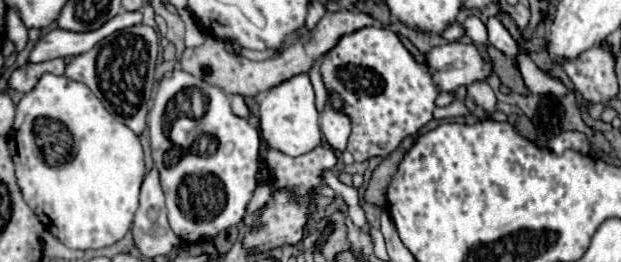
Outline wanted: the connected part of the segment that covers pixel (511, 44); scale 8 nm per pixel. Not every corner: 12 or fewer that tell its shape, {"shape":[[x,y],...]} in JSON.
{"shape":[[495,16],[485,22],[489,42],[507,56],[521,48]]}

